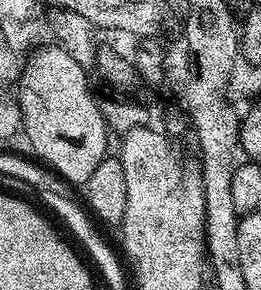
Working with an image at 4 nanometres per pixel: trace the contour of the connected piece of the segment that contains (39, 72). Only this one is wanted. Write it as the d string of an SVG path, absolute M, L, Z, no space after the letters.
M48 49L34 58L23 82L23 109L27 129L34 136L41 162L44 162L63 182L71 181L81 187L96 171L96 166L108 155L101 142L100 123L96 123L96 111L86 90L92 86L87 78L87 66L78 69L78 63L70 60L66 53Z

